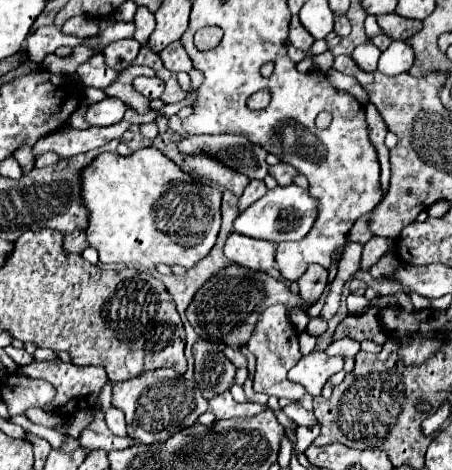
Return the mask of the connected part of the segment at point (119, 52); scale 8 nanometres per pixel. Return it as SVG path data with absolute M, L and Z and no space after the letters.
M133 38L121 40L121 42L113 42L113 44L109 44L103 50L105 64L109 68L113 68L115 72L121 72L121 70L125 70L125 68L131 66L131 62L135 60L135 56L139 54L139 48L141 46L137 46L137 42L133 42Z

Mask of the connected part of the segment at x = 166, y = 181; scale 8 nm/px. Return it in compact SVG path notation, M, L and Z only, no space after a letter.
M141 148L129 156L99 154L95 162L83 170L83 202L89 210L87 238L89 244L97 248L101 264L137 262L145 268L155 268L157 264L191 268L215 246L221 226L221 190L195 180L157 148Z

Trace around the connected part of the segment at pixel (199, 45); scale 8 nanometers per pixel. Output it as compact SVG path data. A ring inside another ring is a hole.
M207 26L195 32L195 48L200 51L207 51L215 48L223 37L223 30L217 26Z

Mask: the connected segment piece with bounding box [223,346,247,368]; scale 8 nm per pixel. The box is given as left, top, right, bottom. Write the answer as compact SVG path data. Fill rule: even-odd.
M227 346L223 352L225 352L225 356L235 364L235 368L247 368L247 358L245 358L239 350L235 350L235 348Z

